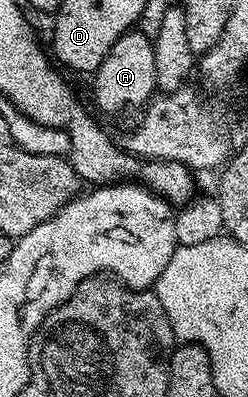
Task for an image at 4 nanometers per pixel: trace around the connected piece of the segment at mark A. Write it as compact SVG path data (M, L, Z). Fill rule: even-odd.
M141 30L125 33L109 50L101 66L95 69L95 104L103 112L123 112L126 108L142 109L156 95L155 75L155 45L152 37L146 36Z

